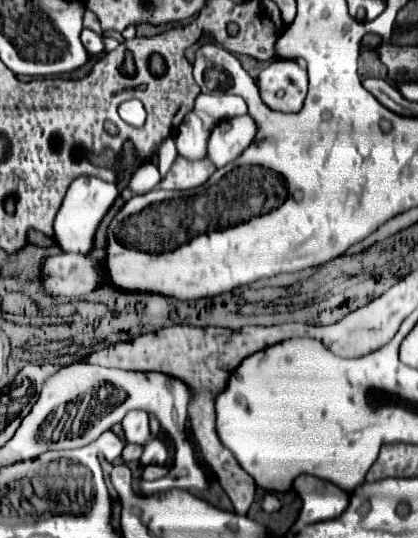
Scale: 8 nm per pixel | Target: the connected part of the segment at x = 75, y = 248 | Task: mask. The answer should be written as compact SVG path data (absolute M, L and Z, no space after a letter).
M91 176L75 178L65 194L65 200L57 212L55 226L53 226L59 248L65 252L89 254L93 250L95 232L117 198L119 198L119 190L115 184L109 184L109 182L103 182L101 178L91 178Z

